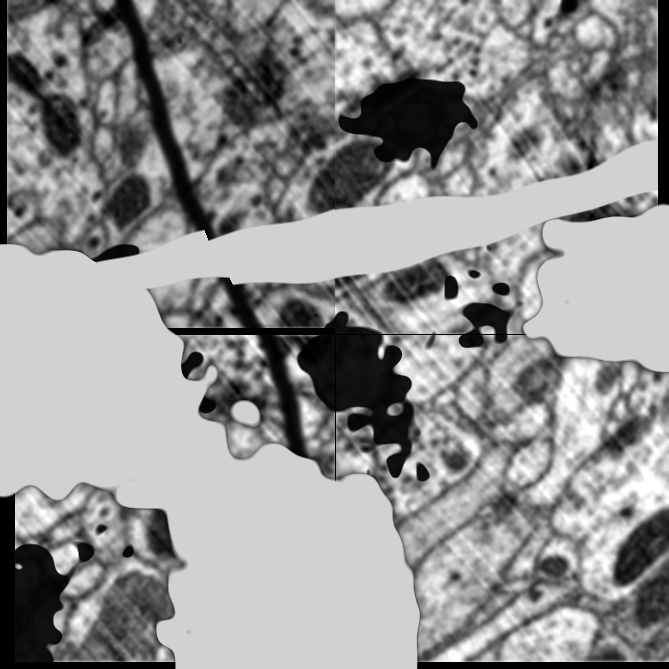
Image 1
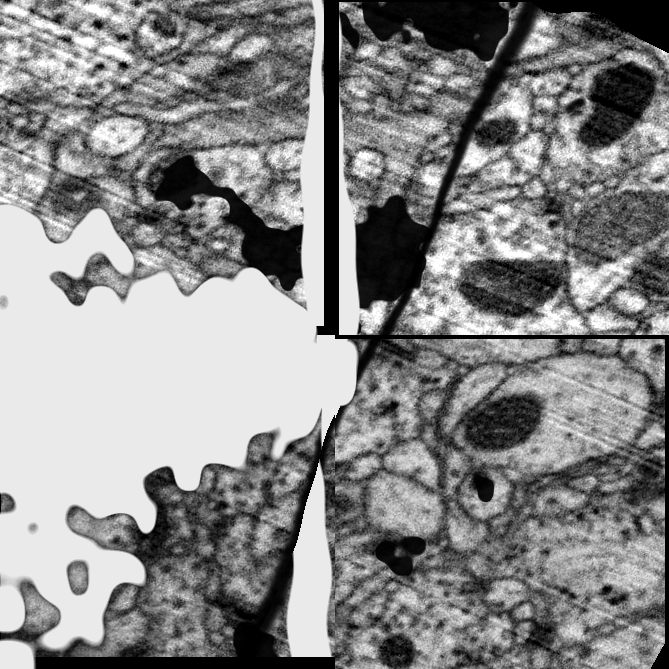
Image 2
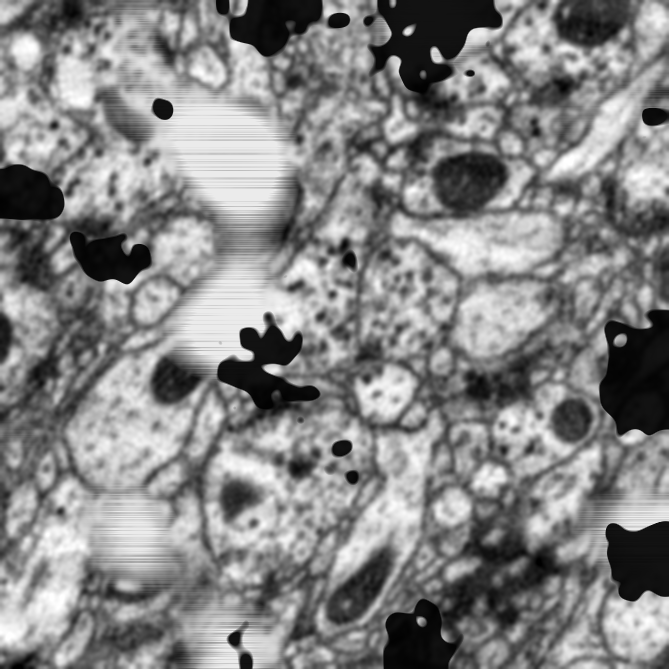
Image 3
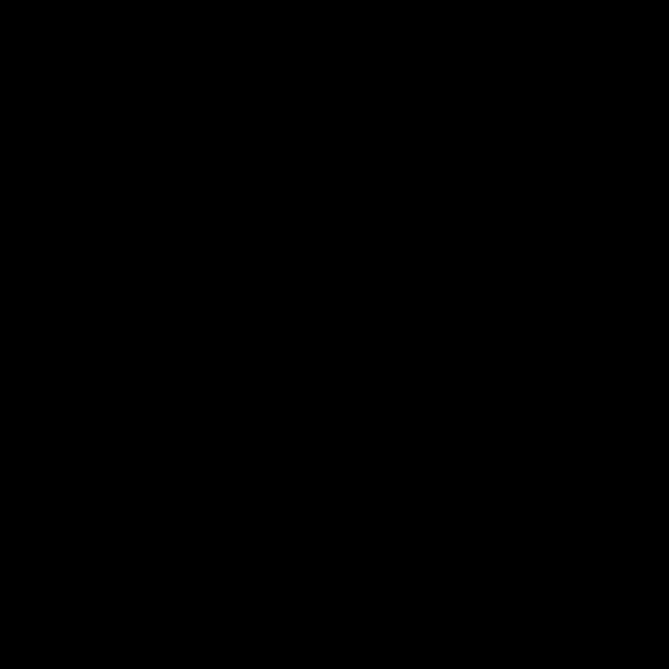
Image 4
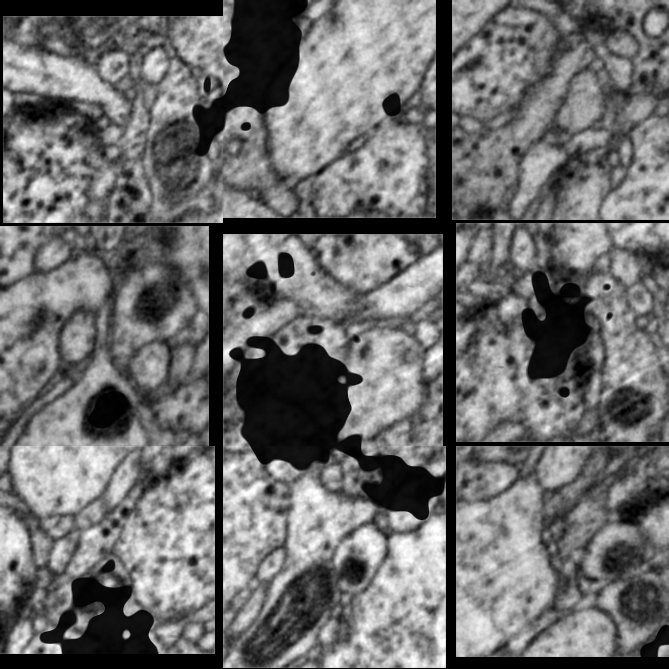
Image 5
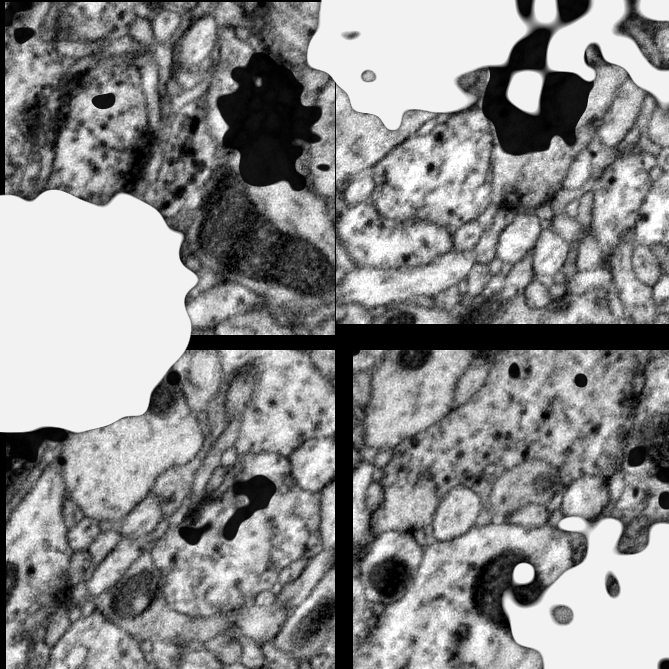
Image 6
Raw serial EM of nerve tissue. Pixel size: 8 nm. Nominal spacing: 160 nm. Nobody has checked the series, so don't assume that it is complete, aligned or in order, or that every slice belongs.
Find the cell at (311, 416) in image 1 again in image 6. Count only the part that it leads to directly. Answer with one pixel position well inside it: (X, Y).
(315, 464)

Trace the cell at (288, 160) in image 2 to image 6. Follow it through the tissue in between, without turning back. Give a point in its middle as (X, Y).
(456, 515)

